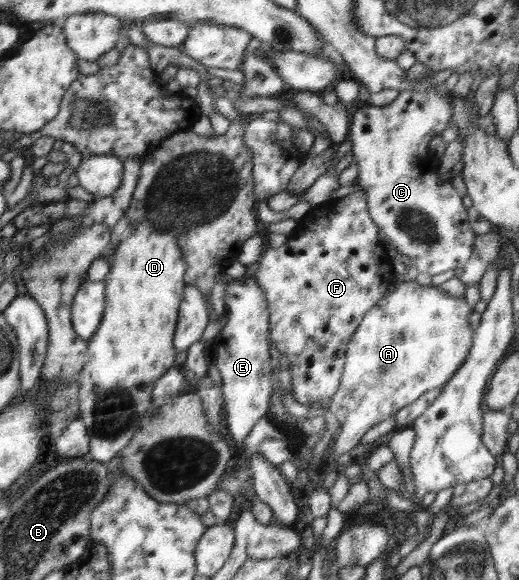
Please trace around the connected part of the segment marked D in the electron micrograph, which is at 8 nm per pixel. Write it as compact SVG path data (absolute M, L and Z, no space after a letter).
M147 220L137 222L135 226L130 226L127 234L117 244L117 250L113 254L113 261L109 262L109 272L105 276L105 311L101 323L93 334L93 337L88 341L87 347L87 361L83 365L83 369L79 374L79 414L80 420L86 426L89 434L89 448L93 461L110 463L117 457L117 455L129 444L129 440L133 438L137 429L140 427L141 417L150 409L152 409L152 389L154 384L161 378L169 368L175 367L175 357L177 351L173 347L173 336L175 336L175 328L177 327L179 306L181 303L183 291L185 291L186 283L184 280L184 273L187 271L187 264L185 263L183 252L177 245L177 235L171 231L166 233L159 233L153 228L153 224Z

